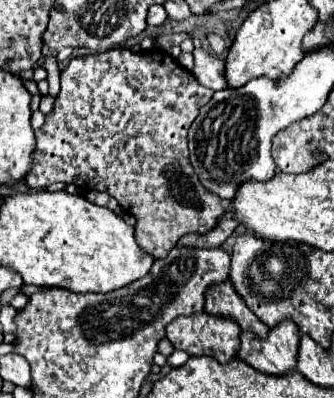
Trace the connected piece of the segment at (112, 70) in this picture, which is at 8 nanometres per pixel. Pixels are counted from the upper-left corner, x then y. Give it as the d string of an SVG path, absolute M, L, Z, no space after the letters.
M114 49L114 51L106 51L106 53L90 53L90 55L82 55L82 57L72 57L68 67L62 71L62 89L60 95L54 99L54 109L50 115L46 115L46 123L42 129L34 131L36 135L36 149L32 153L32 169L26 175L26 183L34 189L46 189L48 185L56 183L56 181L64 181L64 183L74 183L80 191L104 191L110 197L114 197L120 207L124 207L130 215L136 217L136 243L154 259L162 259L170 253L170 249L178 243L178 239L186 233L206 233L212 231L216 227L216 223L220 223L222 215L224 215L224 207L220 203L220 199L216 199L216 195L210 195L210 191L206 191L206 187L202 187L198 175L194 173L190 159L188 159L188 127L192 125L192 121L198 117L200 107L206 105L212 99L210 89L202 87L196 77L186 71L182 65L178 65L178 61L166 53L166 51L158 51L158 49L150 49L150 51L140 51L134 53L130 49Z

